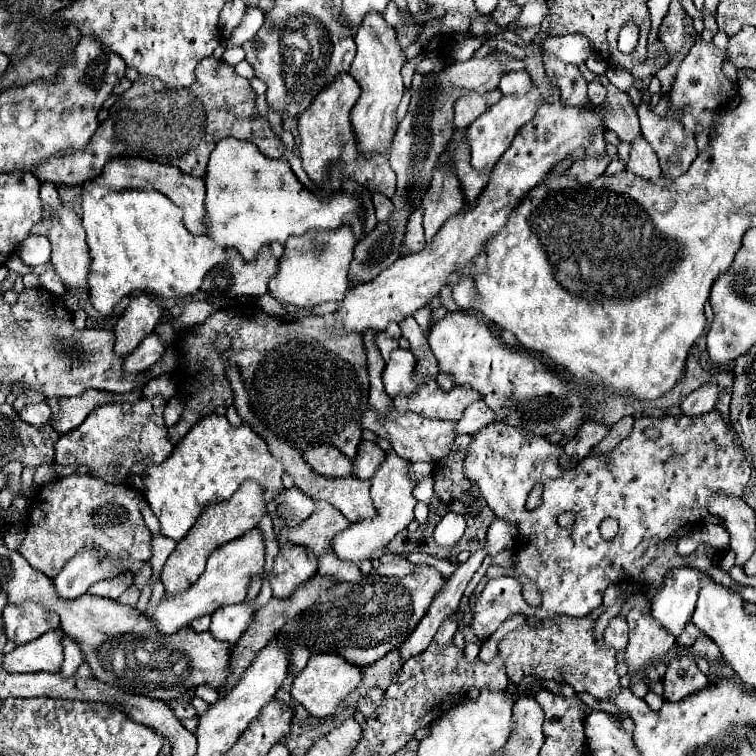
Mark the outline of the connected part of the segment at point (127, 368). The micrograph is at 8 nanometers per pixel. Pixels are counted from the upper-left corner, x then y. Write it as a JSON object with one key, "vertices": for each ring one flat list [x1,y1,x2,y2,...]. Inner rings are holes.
{"vertices":[[156,333,148,335,128,357,124,357,124,373,142,373,152,367,164,353,164,345]]}

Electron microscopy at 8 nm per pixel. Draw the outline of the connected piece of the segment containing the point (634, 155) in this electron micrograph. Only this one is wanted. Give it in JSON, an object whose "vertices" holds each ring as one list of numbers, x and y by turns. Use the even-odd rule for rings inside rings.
{"vertices":[[644,137,634,139,632,151,630,151,630,161,626,163,626,169,632,171,634,175,642,177,644,181,650,181,650,183,662,175,660,165,658,165,658,157]]}

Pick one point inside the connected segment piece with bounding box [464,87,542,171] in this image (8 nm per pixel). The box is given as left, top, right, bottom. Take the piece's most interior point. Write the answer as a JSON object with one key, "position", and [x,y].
{"position":[490,135]}

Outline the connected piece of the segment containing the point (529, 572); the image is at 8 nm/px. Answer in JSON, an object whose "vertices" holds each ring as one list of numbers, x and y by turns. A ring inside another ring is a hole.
{"vertices":[[710,411,710,413,698,415,698,417,694,417,694,419,690,419,688,415,678,415,678,417,672,417,672,415,664,415,664,417,638,417,636,423,634,423,632,433,630,433,620,445,616,445,616,447,614,447,612,451,608,451,608,453,590,451,574,469,562,469,562,467,558,465,560,455,562,455,562,443,550,443,546,437,538,437,538,435,534,435,532,431,520,429,520,427,512,427,512,425,500,423,500,421,494,421,494,423,490,423,488,427,484,427,480,433,476,433,474,439,472,439,472,443,470,443,470,447,468,447,468,455,466,455,466,459,464,459,466,477,468,477,470,481,478,483,478,487,480,487,480,491,482,491,482,497,486,499,486,503,490,505,490,509,494,511,494,515,496,515,498,519,506,519,506,521,510,521,510,523,514,523,514,525,518,527,518,537,522,539,522,541,518,543,518,549,520,549,520,551,516,551,514,575,504,575,504,577,500,577,500,579,490,579,490,581,486,583,486,587,482,589,482,593,478,595,476,603,474,603,474,609,472,609,472,629,474,629,474,633,476,633,480,639,488,639,508,617,512,617,512,615,516,615,516,613,520,613,520,615,524,615,524,617,534,615,534,617,538,617,538,619,554,619,554,617,560,617,560,615,586,617,592,609,596,609,596,607,602,605,602,595,604,595,606,587,608,587,610,583,620,583,620,581,624,581,624,575,626,575,628,579,632,579,632,581,644,583,644,589,642,589,642,591,644,591,646,597,650,599,650,597,656,593,656,589,662,585,662,579,666,577,666,573,668,573,670,569,686,567,686,565,690,565,690,563,692,563,696,557,700,557,700,555,706,555,706,557,710,557,710,559,716,559,716,557,718,557,718,549,714,549,714,547,710,547,710,545,698,545,698,549,696,549,694,553,690,553,690,555,686,555,686,557,680,557,680,555,676,555,676,543,678,543,678,539,682,537,682,533,690,533,690,531,694,531,694,529,698,529,698,527,702,525,702,517,708,515,708,507,706,507,706,505,708,505,708,499,710,499,712,493,724,491,726,495,736,495,736,497,740,497,740,495,744,493,744,489,746,489,746,485,748,485,748,479,750,479,750,473,752,473,752,467,750,467,746,455,744,455,742,449,734,443,734,433,726,427,726,423,722,421,722,417,720,417,718,411],[648,427,658,429,660,435,658,435,656,439,648,439,648,437,644,435,644,431,646,431],[538,483,542,483,542,487,544,487,542,501,540,501,540,505,538,505,536,509,530,511,530,509,526,509,526,497,528,497,528,493,534,489,534,485,538,485],[564,511,574,513,574,525,572,525,572,527,560,527,560,525,558,525,558,515,564,513],[604,517,614,517,614,519,620,523,620,531,618,531,618,535,616,535,612,541,604,541,602,535,600,535,600,531,598,531,598,525,600,525,600,521,602,521],[522,575,524,575,526,579,530,579,530,581,538,587,538,591,540,591,540,595,542,595,542,603,540,603,538,607,530,607,530,605,524,601,524,597,522,597,522,581,520,581]]}

